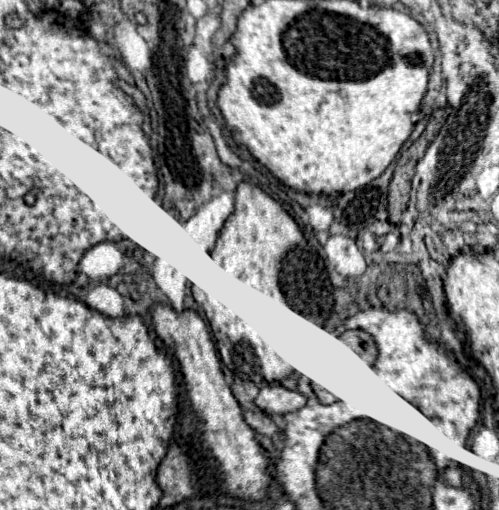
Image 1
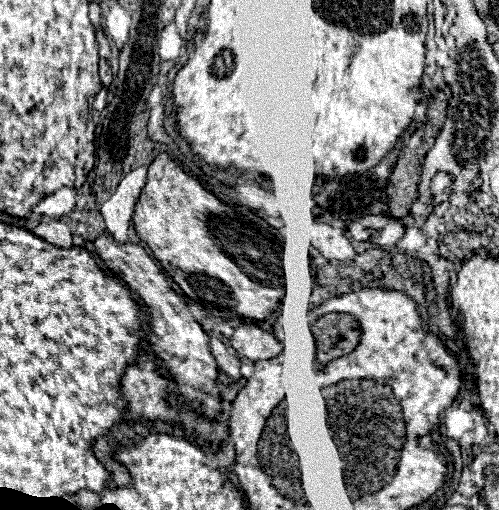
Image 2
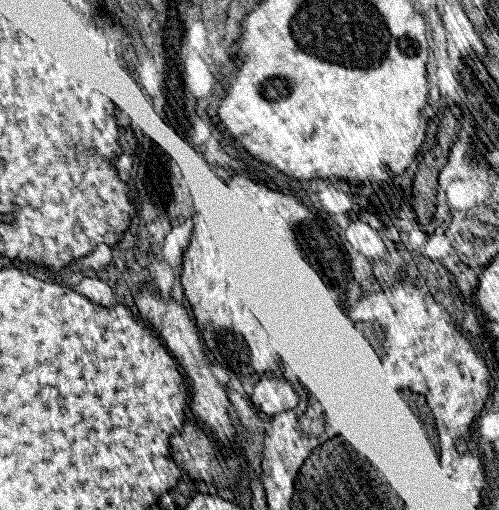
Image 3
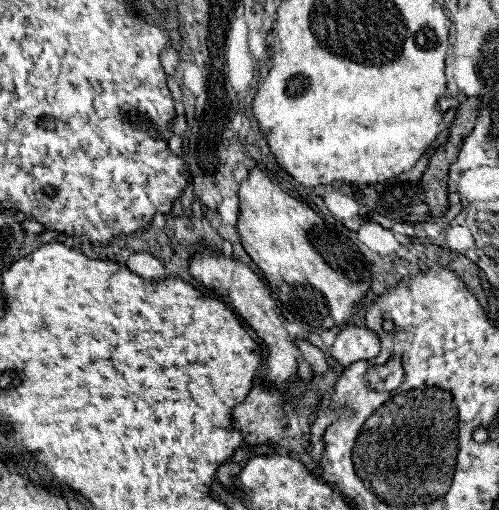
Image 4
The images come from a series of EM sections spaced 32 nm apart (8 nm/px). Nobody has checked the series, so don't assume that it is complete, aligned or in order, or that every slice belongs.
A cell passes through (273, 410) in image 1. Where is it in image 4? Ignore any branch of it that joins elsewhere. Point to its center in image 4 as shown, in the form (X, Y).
(356, 343)

